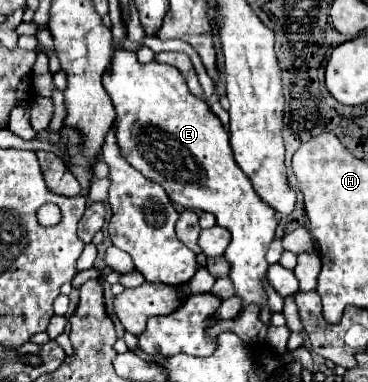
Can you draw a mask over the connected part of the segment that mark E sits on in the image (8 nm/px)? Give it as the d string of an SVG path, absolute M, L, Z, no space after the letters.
M119 46L113 48L111 66L103 74L103 88L109 94L113 108L115 108L113 126L115 126L117 146L119 146L121 156L131 166L135 166L145 178L161 184L165 192L169 194L171 202L181 204L183 208L189 208L189 210L211 212L217 218L217 224L231 232L231 242L225 250L225 258L231 266L229 278L235 286L235 294L243 302L241 310L245 310L251 304L259 308L267 306L265 252L277 230L277 212L265 202L261 202L261 198L257 198L249 178L237 168L237 162L233 160L233 154L231 154L231 146L227 142L229 136L221 120L211 112L205 100L189 92L185 78L177 72L175 66L159 64L155 60L143 64L137 60L135 52L119 48Z

